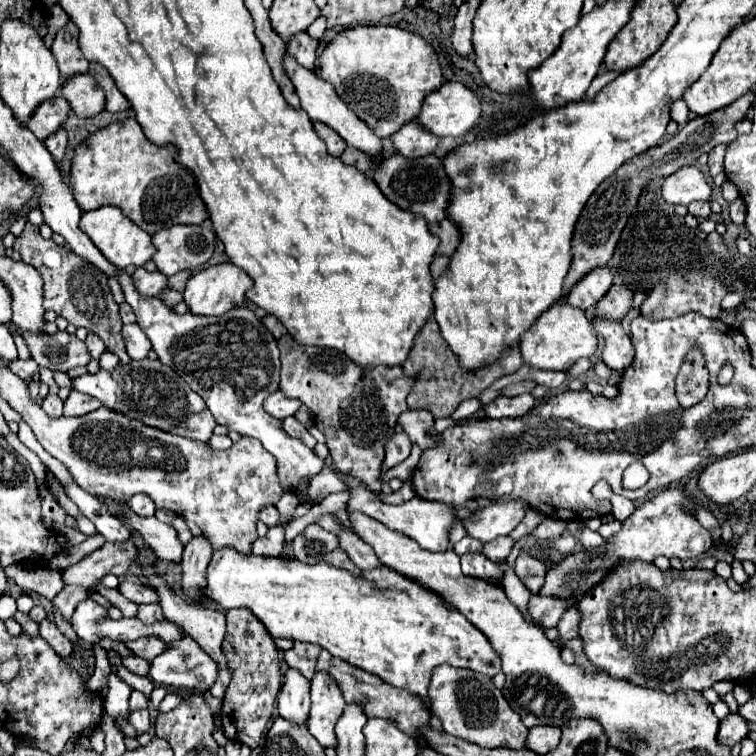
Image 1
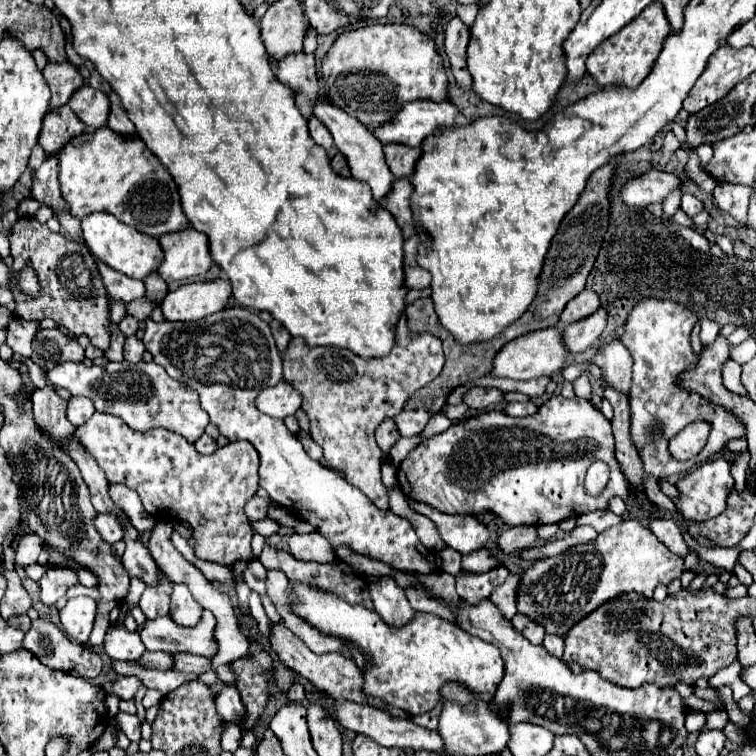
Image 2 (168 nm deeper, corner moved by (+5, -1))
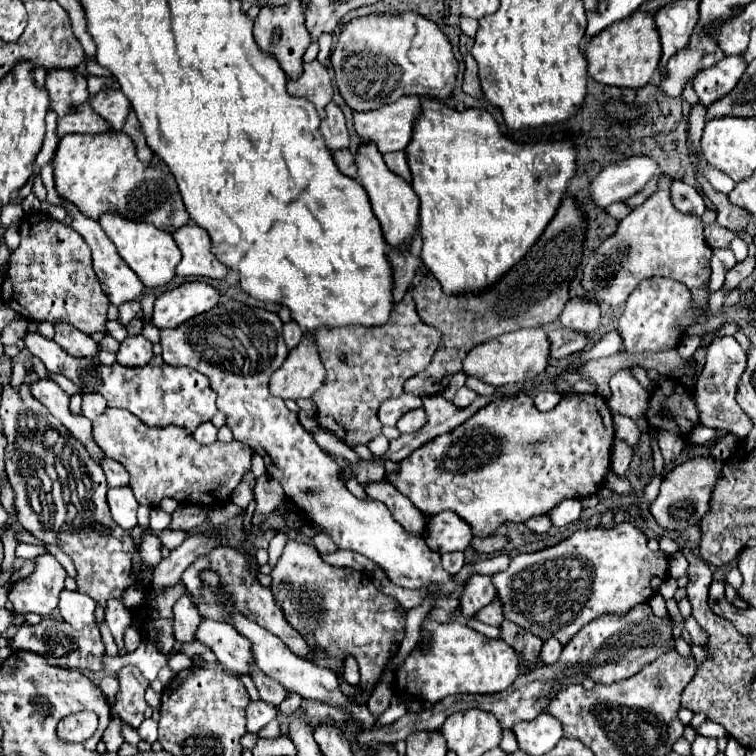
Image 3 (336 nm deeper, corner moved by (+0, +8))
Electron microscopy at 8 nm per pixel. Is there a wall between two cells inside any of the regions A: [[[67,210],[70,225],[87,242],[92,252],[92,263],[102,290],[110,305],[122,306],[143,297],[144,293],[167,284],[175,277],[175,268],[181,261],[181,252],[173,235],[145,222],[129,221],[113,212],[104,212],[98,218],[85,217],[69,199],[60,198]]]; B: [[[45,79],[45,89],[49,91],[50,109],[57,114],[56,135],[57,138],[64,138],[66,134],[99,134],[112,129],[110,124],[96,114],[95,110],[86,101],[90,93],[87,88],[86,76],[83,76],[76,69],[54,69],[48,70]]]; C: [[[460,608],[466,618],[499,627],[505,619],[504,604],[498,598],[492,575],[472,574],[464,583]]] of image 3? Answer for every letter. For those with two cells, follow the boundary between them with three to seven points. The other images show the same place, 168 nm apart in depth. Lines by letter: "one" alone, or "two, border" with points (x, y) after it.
A: two, border (98, 220), (100, 227), (116, 249), (118, 255), (147, 290)
B: two, border (85, 101), (71, 109), (58, 117)
C: two, border (496, 594), (484, 605), (472, 617)

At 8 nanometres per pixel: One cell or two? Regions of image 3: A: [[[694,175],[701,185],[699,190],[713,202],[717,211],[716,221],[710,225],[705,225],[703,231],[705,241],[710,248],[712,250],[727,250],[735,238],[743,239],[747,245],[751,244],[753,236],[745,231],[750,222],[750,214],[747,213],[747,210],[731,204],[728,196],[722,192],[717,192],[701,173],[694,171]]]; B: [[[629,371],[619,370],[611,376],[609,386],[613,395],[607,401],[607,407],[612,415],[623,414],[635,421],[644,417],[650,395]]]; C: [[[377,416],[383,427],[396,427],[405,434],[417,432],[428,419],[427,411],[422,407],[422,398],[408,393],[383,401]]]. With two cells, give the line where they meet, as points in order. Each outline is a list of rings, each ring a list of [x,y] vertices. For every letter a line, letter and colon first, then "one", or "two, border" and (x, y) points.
A: two, border (716, 220), (720, 225), (732, 231), (744, 231)
B: one
C: two, border (421, 407), (409, 409), (396, 422), (396, 426)

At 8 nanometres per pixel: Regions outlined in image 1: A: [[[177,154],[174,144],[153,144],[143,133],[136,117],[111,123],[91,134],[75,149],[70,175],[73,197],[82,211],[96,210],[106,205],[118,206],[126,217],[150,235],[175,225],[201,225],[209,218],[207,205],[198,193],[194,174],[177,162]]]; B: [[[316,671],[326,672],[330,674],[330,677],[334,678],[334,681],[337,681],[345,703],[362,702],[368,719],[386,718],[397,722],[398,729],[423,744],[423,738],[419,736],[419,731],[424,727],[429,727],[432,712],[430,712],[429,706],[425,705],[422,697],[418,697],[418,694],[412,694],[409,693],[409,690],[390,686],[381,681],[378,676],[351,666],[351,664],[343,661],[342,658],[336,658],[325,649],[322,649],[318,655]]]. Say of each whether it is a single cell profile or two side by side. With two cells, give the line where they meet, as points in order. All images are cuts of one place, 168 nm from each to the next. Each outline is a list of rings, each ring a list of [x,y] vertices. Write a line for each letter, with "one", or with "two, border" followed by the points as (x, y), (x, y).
A: one
B: one

